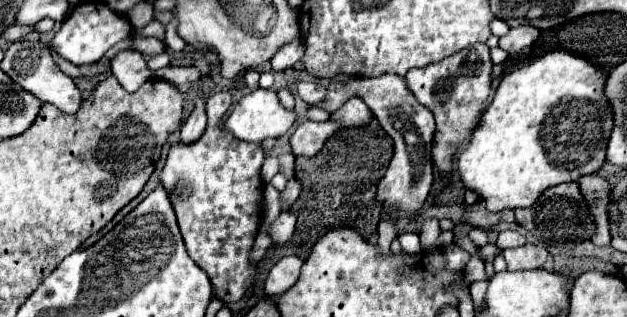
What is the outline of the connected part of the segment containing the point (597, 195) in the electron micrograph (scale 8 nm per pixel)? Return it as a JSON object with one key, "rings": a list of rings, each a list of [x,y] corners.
{"rings":[[[597,173],[593,175],[583,175],[579,179],[581,193],[589,205],[589,211],[595,219],[597,225],[597,235],[591,239],[595,245],[609,245],[611,235],[609,235],[609,223],[607,223],[607,205],[609,205],[609,183],[607,179],[599,177]]]}

